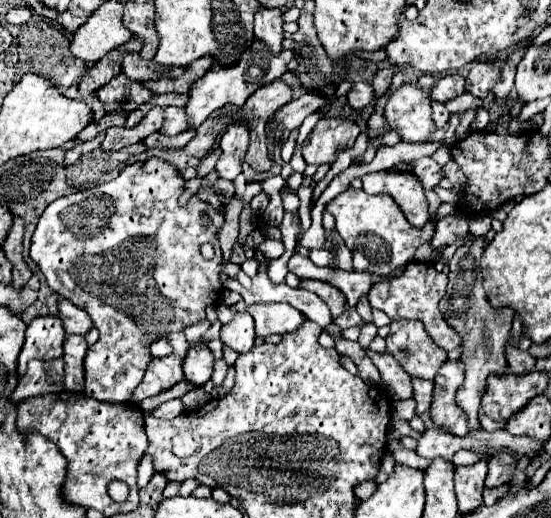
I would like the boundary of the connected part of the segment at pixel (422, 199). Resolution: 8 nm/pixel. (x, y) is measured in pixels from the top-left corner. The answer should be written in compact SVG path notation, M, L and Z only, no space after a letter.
M377 171L377 173L361 177L361 181L367 193L391 195L413 227L423 227L429 221L427 197L417 177L409 173L391 175L387 171Z

